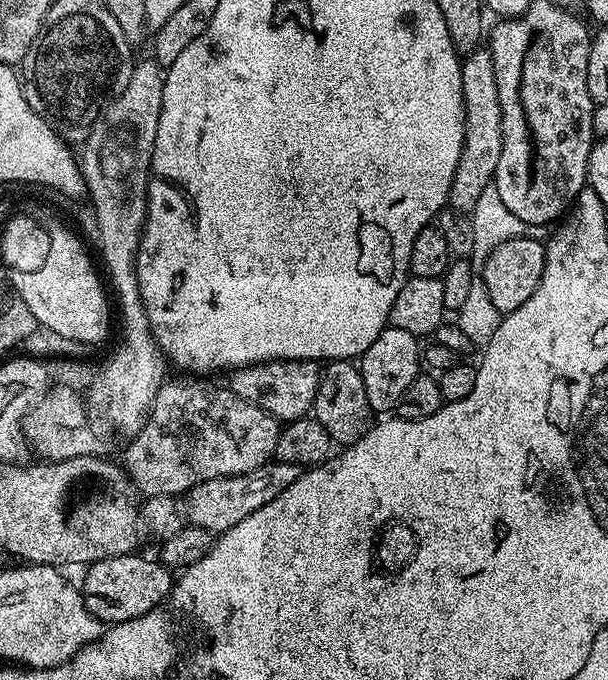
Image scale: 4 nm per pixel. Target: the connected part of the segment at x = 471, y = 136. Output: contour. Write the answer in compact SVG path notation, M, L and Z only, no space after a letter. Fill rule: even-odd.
M481 46L467 53L460 69L464 99L464 145L462 158L458 158L458 170L454 170L447 207L471 214L482 190L489 188L496 178L498 154L502 154L502 106L498 102L498 82L494 78L492 53L487 47Z

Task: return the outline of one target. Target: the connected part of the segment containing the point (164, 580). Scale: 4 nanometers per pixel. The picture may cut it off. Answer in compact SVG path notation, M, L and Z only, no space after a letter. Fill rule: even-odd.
M141 554L115 556L87 565L82 583L82 595L86 610L94 614L105 625L121 624L146 615L150 610L159 608L164 599L172 593L174 576L159 559L147 560Z

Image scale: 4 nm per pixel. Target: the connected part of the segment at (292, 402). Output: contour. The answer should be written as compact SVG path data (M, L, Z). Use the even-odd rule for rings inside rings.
M268 360L264 364L249 364L246 368L235 369L226 384L238 398L258 406L258 410L266 410L266 414L270 414L275 420L303 420L311 413L312 403L320 385L321 371L321 365L314 360Z

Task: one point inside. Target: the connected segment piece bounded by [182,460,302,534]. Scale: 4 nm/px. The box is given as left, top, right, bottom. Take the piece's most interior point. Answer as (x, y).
(214, 506)

